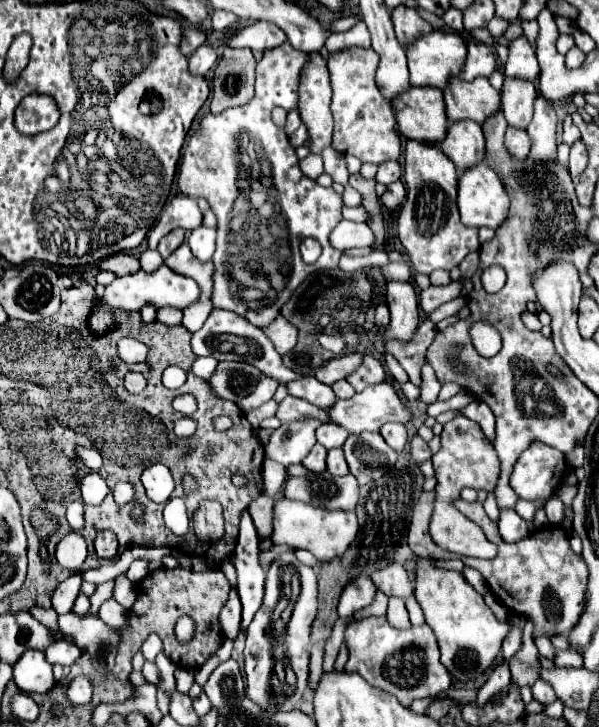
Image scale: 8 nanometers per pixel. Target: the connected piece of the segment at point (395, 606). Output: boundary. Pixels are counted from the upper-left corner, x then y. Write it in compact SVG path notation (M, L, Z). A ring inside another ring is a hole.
M391 598L389 600L389 610L387 610L387 620L397 630L409 630L411 622L409 622L405 602L399 602L399 598Z

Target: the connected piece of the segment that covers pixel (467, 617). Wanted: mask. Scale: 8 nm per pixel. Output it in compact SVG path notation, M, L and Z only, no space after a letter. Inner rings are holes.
M417 558L415 562L415 598L425 614L427 626L433 630L443 666L457 680L475 680L493 666L501 652L501 642L509 632L509 624L497 622L483 596L473 590L463 574L435 566L433 558Z

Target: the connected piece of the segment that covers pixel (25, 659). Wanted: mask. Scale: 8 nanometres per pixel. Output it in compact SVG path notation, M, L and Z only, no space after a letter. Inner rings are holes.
M27 650L13 666L15 684L27 694L45 694L55 686L53 666L47 662L45 652Z

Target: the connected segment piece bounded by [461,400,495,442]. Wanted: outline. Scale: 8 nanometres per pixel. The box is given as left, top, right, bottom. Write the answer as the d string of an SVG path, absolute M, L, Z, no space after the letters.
M473 400L473 402L471 402L469 406L465 406L461 412L463 412L467 418L475 420L475 422L481 426L481 430L485 432L485 436L487 436L489 442L495 442L495 414L493 414L493 410L491 410L485 402Z

